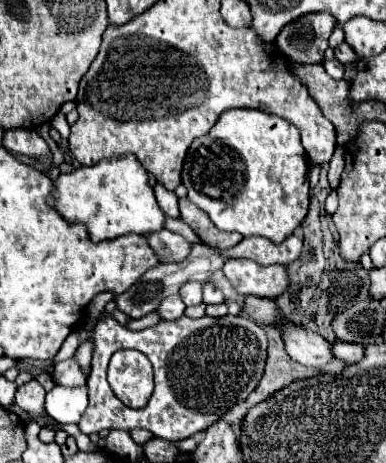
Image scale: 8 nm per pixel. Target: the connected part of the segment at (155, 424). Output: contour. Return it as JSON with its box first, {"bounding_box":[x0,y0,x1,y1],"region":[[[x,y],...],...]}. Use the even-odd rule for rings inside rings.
{"bounding_box":[78,302,266,442],"region":[[[116,302],[105,306],[104,316],[92,330],[94,356],[92,372],[88,376],[88,408],[78,428],[84,434],[96,434],[100,430],[134,430],[146,428],[156,438],[168,442],[180,442],[196,432],[206,430],[220,420],[230,408],[244,402],[248,394],[258,386],[266,362],[266,334],[246,316],[222,316],[222,318],[188,318],[182,316],[172,322],[160,322],[152,328],[134,332],[120,324],[112,311]],[[122,348],[140,350],[154,366],[154,394],[146,408],[132,410],[124,406],[106,380],[106,370],[112,354]]]}

